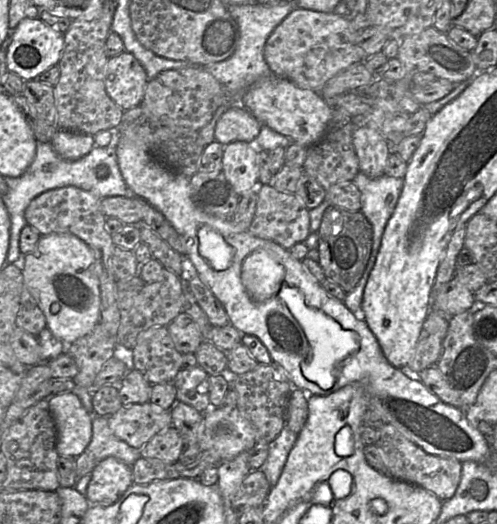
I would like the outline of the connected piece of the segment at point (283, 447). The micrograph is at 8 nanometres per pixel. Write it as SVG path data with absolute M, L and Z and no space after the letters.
M285 425L280 434L269 443L268 457L259 470L264 472L270 487L277 484L297 435Z

